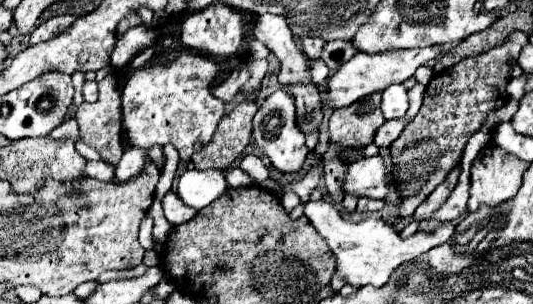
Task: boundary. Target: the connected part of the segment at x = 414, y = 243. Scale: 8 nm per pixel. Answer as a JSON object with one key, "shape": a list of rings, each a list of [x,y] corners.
{"shape":[[[309,201],[305,205],[305,217],[321,233],[321,237],[325,237],[329,249],[333,251],[333,255],[337,259],[335,273],[347,285],[353,285],[353,287],[365,287],[365,285],[381,287],[381,285],[385,285],[389,275],[393,273],[393,269],[399,263],[413,261],[415,257],[429,251],[431,247],[445,243],[455,231],[455,225],[449,223],[449,225],[441,225],[435,233],[415,233],[409,239],[401,239],[399,233],[391,225],[383,223],[381,219],[371,217],[371,219],[359,221],[359,223],[349,223],[349,221],[341,219],[337,207],[327,201]]]}

